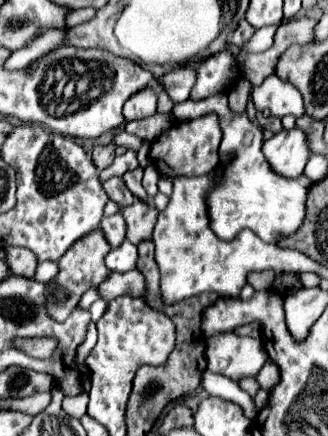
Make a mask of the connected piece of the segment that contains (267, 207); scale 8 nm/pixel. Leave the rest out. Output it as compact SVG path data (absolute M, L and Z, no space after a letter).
M226 94L210 96L200 102L180 102L174 106L174 118L177 121L187 121L203 116L207 113L216 113L222 118L224 138L220 144L220 162L214 170L216 182L212 190L206 194L206 208L210 218L210 228L220 240L232 240L244 228L252 230L264 242L278 242L280 238L290 236L302 224L304 218L304 202L308 188L312 182L306 176L296 180L286 180L274 174L260 152L262 146L262 132L254 126L246 114L236 116L228 108Z

